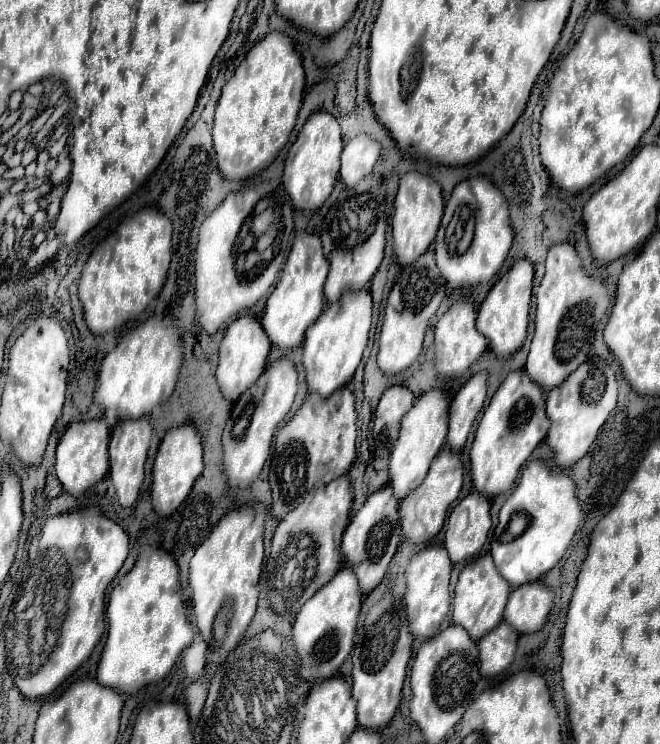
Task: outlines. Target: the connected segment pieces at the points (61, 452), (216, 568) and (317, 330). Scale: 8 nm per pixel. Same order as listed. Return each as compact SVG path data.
M100 418L72 422L66 428L66 432L62 434L58 448L56 448L56 476L68 494L80 496L106 476L106 472L108 472L108 442L110 442L110 430L104 424L104 420L100 420Z
M246 504L240 506L226 516L220 518L210 536L202 542L202 546L194 552L190 560L190 588L192 588L192 604L196 626L202 638L208 642L208 662L222 662L242 640L258 604L258 580L262 574L264 562L264 520L266 508L262 504Z
M366 288L362 290L346 290L336 304L328 304L320 314L318 322L306 330L304 356L302 364L306 368L308 390L328 398L336 388L350 382L356 372L356 366L362 360L368 332L372 324L372 296Z

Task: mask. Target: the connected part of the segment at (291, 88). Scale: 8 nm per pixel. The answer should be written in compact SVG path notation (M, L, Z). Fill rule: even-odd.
M270 32L256 42L234 76L224 84L214 116L214 150L224 178L240 180L262 172L288 142L304 94L304 68L294 42L282 32Z

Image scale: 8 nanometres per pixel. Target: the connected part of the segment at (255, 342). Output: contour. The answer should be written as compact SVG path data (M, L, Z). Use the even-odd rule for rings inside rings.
M240 316L226 328L226 334L220 344L220 360L216 368L216 380L224 398L238 400L238 396L258 380L258 376L264 372L268 352L270 352L270 340L266 338L266 332L262 330L258 318Z

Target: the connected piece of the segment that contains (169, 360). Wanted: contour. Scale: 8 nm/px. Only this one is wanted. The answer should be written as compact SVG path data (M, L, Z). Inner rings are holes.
M150 316L142 324L138 324L134 330L122 334L116 348L108 352L102 360L100 374L98 374L98 388L94 394L94 402L104 410L104 414L116 414L118 418L140 418L152 412L154 406L166 402L170 394L174 392L178 372L182 366L182 334L166 316Z

